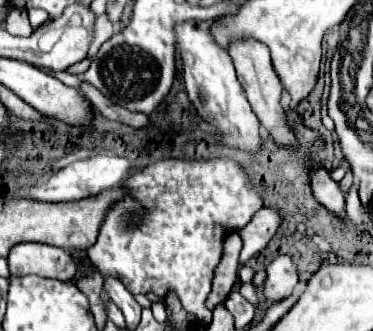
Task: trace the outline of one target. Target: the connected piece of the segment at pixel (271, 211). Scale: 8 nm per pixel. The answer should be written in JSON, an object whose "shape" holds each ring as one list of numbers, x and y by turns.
{"shape":[[262,207,246,227,238,229,238,235,242,237,244,243,240,251,240,263,246,263,252,255,262,251,268,245,268,241,276,235,280,225,282,225,280,209]]}

